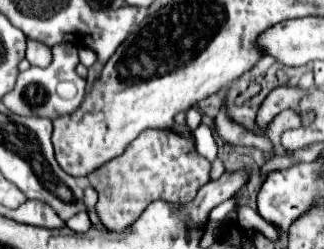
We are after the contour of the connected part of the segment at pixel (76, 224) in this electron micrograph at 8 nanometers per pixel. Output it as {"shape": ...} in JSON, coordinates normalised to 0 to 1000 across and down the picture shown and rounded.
{"shape":[[[262,847],[238,855],[231,871],[207,880],[201,896],[207,896],[207,912],[225,920],[225,928],[262,928],[262,920],[281,920],[281,888],[275,888],[275,863],[269,863]]]}

